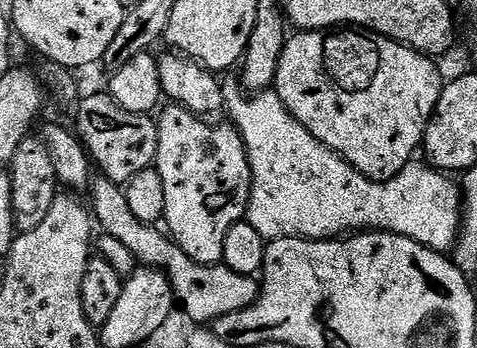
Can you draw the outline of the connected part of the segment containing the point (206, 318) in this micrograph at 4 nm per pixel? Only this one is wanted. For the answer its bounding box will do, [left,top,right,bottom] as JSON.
[91,174,259,325]

